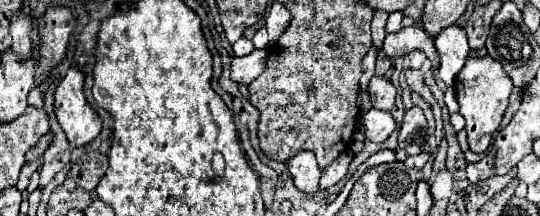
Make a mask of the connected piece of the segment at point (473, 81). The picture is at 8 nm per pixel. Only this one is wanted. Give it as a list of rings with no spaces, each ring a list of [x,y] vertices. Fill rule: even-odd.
[[[470,57],[466,59],[466,65],[462,71],[456,75],[454,81],[454,91],[458,95],[460,103],[460,115],[466,119],[466,133],[468,133],[468,143],[474,153],[484,153],[490,143],[492,135],[500,127],[502,115],[508,107],[508,97],[512,91],[512,79],[508,79],[504,67],[496,63],[492,57]]]

